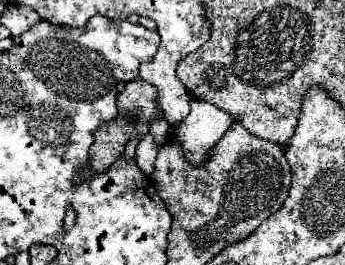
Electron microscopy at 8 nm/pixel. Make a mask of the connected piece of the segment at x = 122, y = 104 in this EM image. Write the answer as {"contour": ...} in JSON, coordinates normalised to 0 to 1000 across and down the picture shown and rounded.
{"contour":[[[412,294],[365,309],[365,332],[342,355],[336,392],[342,392],[342,438],[278,491],[278,513],[261,558],[261,611],[249,626],[249,657],[226,657],[226,694],[243,687],[255,657],[272,664],[272,657],[307,649],[359,581],[359,551],[371,543],[371,528],[400,528],[423,513],[435,498],[435,468],[458,445],[475,445],[470,408],[458,400],[458,340],[446,340],[446,325],[435,325],[429,309],[412,309]]]}

